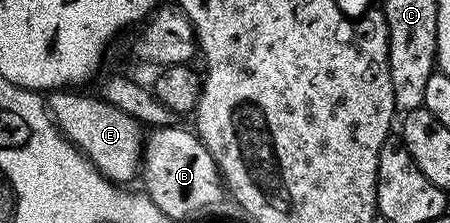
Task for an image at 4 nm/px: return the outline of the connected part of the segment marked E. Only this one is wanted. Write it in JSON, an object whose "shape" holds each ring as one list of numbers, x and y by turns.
{"shape":[[67,88,51,93,48,109,55,126,69,138,89,161,105,174,106,179,115,184,130,184,139,177,144,153,144,127,128,112,120,112,116,104,108,104,93,93,75,92]]}

